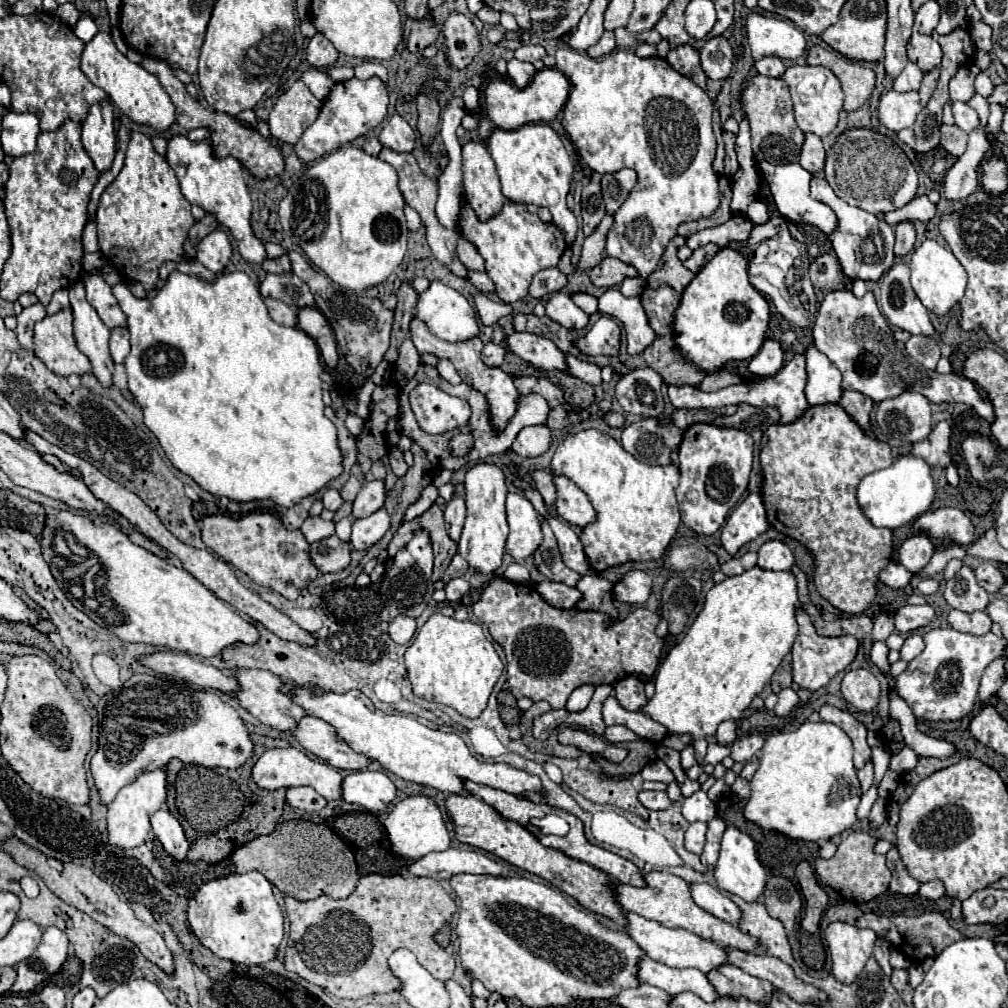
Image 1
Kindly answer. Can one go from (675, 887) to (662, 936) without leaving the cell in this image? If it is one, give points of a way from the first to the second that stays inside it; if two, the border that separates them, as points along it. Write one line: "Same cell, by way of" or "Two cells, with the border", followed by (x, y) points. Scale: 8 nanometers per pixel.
Two cells, with the border (628, 912), (637, 913), (640, 917), (644, 917), (647, 920), (657, 921), (664, 927), (686, 929), (686, 931), (691, 931), (694, 935), (703, 938)

